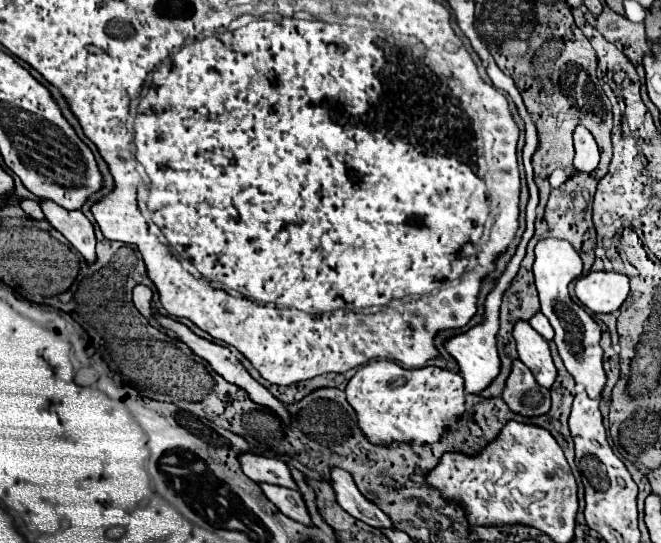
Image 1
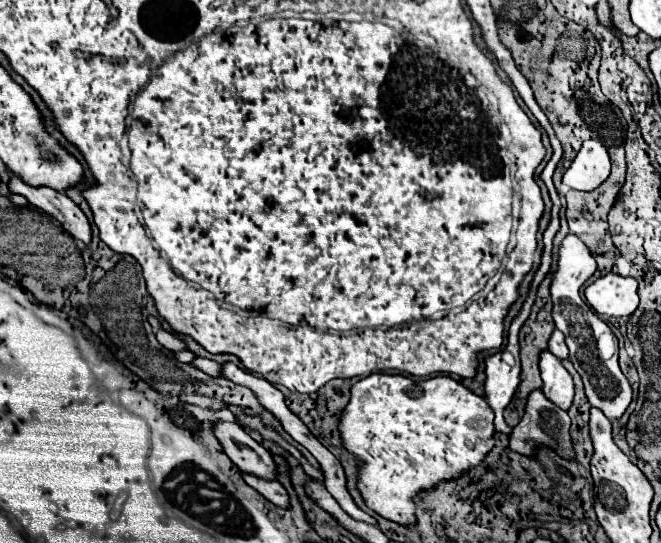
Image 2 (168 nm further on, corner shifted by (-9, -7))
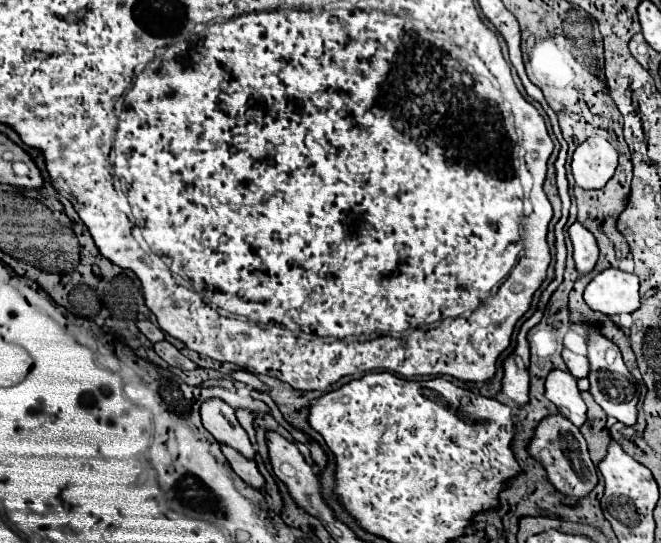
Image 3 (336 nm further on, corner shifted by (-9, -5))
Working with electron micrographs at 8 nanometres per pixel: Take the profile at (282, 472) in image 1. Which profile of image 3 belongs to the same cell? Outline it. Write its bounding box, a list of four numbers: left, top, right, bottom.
[201,398,257,460]

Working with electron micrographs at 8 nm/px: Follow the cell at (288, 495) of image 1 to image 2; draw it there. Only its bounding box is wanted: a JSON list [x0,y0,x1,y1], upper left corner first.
[243,474,289,508]

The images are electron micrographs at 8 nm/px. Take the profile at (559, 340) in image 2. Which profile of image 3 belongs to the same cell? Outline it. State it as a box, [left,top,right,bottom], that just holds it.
[561,348,589,378]

